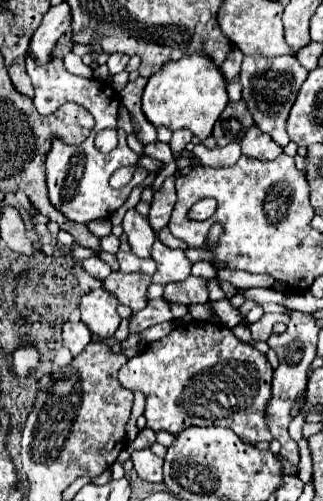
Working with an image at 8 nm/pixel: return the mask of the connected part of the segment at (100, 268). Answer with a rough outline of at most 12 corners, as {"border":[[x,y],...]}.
{"border":[[99,256],[83,260],[93,278],[105,280],[111,274],[111,266]]}

